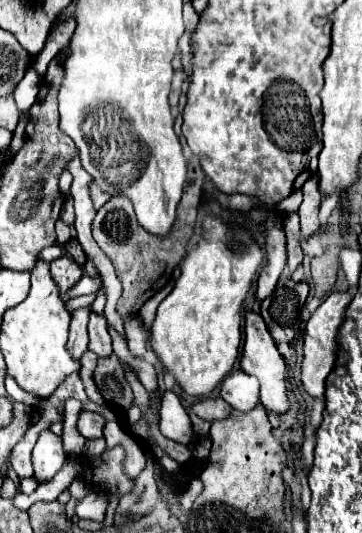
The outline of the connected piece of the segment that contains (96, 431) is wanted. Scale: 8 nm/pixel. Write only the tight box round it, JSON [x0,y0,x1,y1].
[76,411,106,439]

